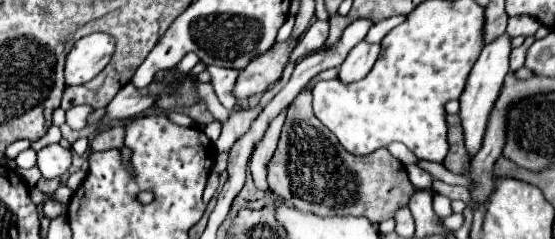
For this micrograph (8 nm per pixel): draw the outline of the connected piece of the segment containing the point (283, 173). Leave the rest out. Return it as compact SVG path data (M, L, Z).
M303 89L287 109L277 151L269 163L267 181L271 191L293 207L321 217L353 215L367 217L371 223L393 217L393 211L407 205L409 197L415 193L405 165L387 149L377 149L363 157L347 153L335 141L335 135L315 117L311 99L311 89Z

